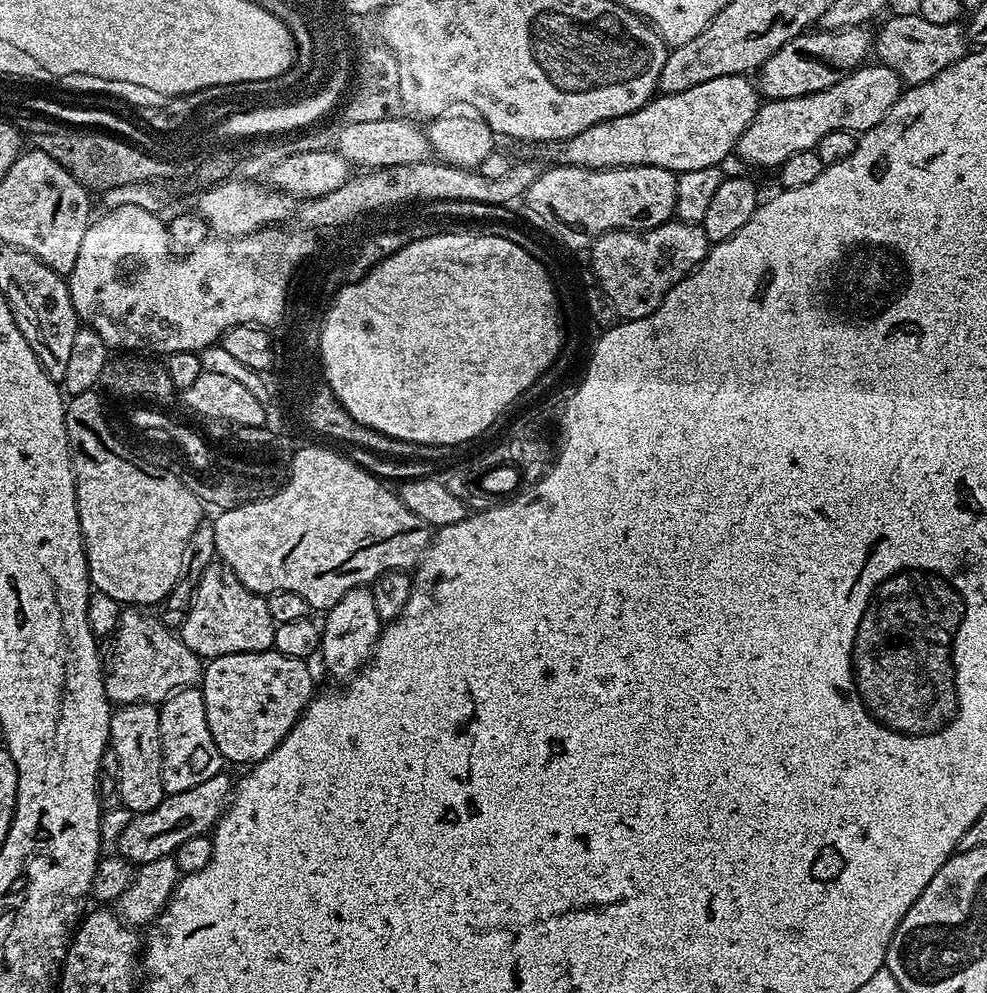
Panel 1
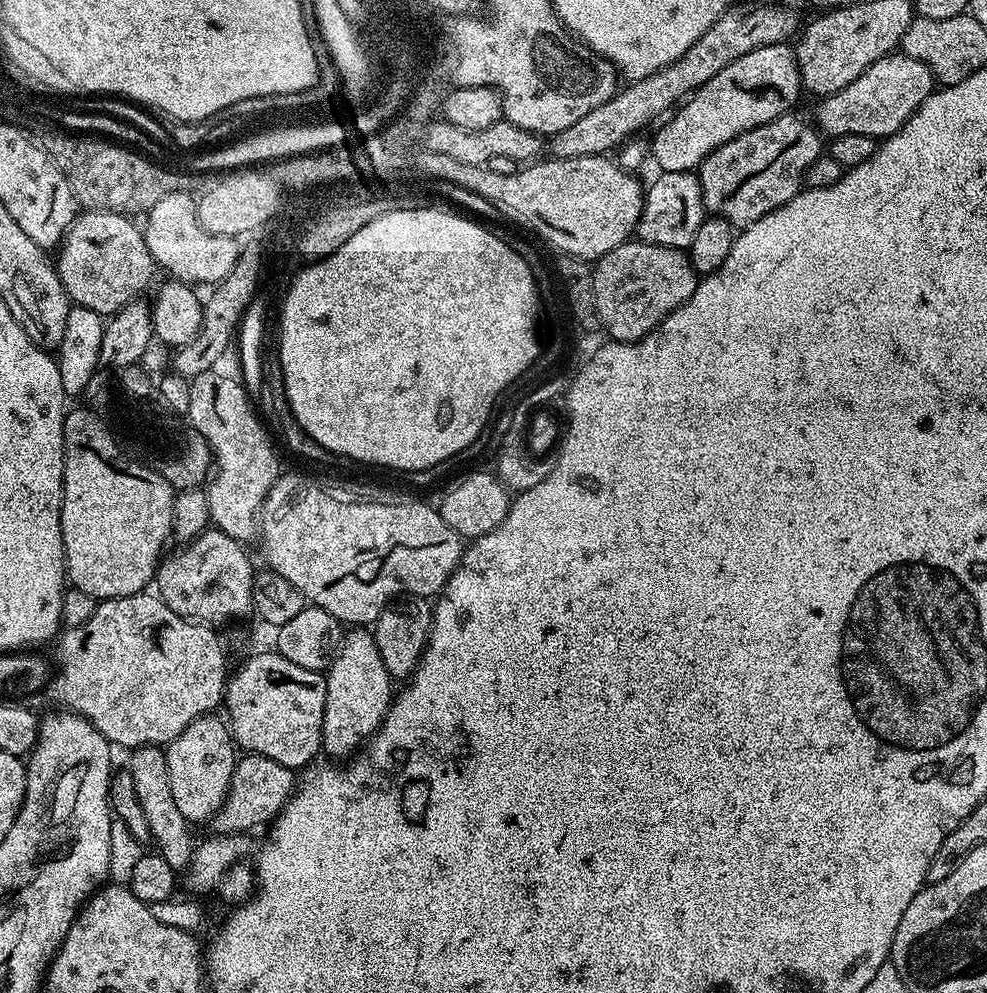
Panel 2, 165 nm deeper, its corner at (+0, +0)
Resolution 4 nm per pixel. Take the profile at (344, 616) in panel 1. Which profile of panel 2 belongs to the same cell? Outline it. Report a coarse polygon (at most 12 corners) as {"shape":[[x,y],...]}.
{"shape":[[352,630],[326,669],[320,746],[351,758],[380,731],[394,677]]}

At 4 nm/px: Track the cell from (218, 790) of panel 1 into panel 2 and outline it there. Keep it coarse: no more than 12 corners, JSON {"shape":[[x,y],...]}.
{"shape":[[241,755],[210,821],[230,836],[267,825],[288,805],[293,769]]}

